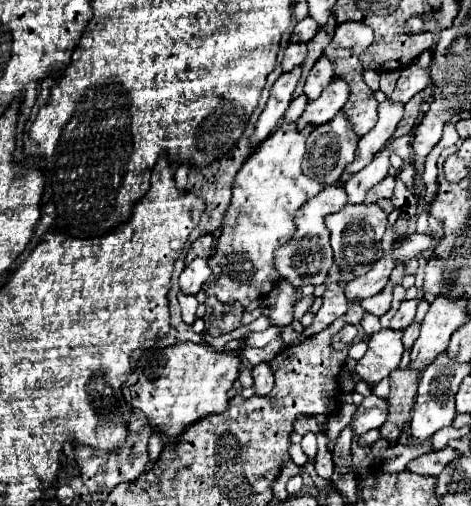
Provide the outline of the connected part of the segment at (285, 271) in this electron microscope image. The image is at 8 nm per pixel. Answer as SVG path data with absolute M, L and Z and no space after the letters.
M331 184L297 212L297 218L295 218L297 232L293 236L293 242L297 240L299 244L285 244L275 252L275 270L279 272L281 280L289 282L295 288L297 286L301 288L301 286L307 286L307 284L313 284L313 286L323 284L323 280L327 276L327 270L333 264L333 252L331 252L331 244L329 244L331 234L325 228L325 216L341 210L345 204L347 204L345 190L337 184Z

